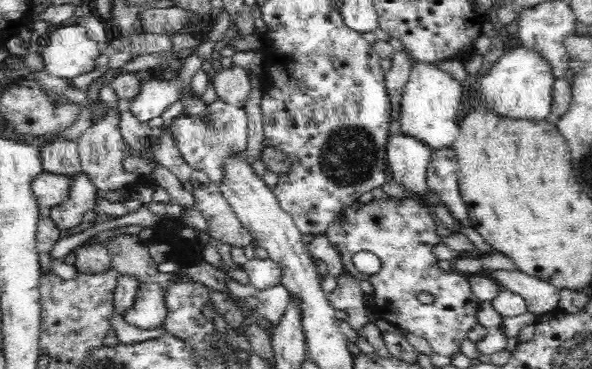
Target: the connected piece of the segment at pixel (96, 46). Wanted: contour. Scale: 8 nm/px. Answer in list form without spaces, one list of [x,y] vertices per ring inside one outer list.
[[[74,22],[49,32],[48,44],[40,54],[43,68],[51,75],[69,80],[93,71],[101,45],[88,35],[86,28]]]

